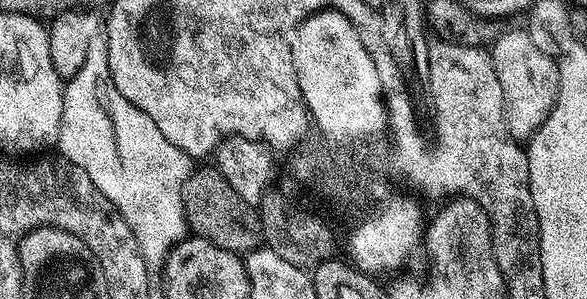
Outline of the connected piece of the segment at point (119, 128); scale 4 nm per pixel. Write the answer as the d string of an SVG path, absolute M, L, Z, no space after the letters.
M94 46L89 51L83 70L67 81L64 90L61 133L56 142L60 155L87 170L91 182L95 182L95 186L99 186L101 193L119 210L127 226L131 226L131 234L135 234L139 242L145 265L150 270L164 269L169 252L187 236L185 183L195 171L194 157L167 142L167 138L163 138L163 130L155 126L150 116L119 92L111 74L109 55L103 46Z

